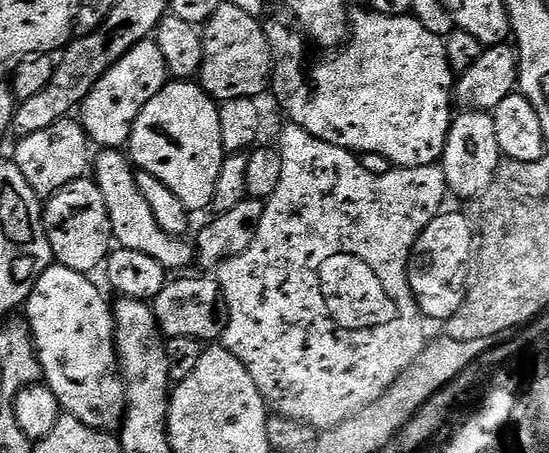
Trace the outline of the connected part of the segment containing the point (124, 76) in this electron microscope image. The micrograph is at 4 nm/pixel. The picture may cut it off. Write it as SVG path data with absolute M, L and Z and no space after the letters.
M154 39L142 40L133 46L133 50L122 56L97 82L97 86L93 86L78 109L77 119L87 131L88 141L92 145L100 144L98 147L103 150L122 149L130 141L133 121L141 110L145 110L145 102L149 102L149 98L157 95L168 82L165 58Z

